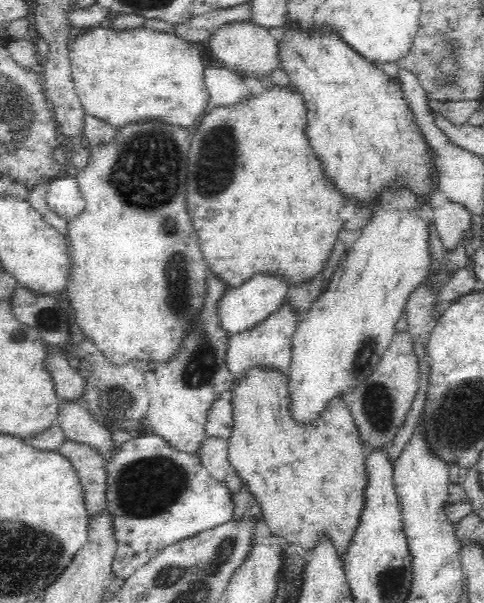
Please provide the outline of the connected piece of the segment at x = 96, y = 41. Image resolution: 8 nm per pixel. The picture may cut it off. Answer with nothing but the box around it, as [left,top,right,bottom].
[67,23,209,129]

